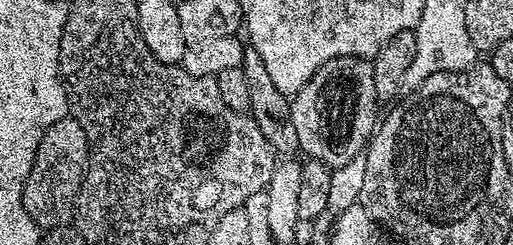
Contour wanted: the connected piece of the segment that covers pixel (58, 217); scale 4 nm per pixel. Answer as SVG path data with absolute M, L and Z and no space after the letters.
M62 117L46 129L36 150L34 165L29 167L26 181L20 189L20 205L36 222L37 228L67 227L72 214L84 171L88 167L88 138L82 133L82 125L71 117Z

